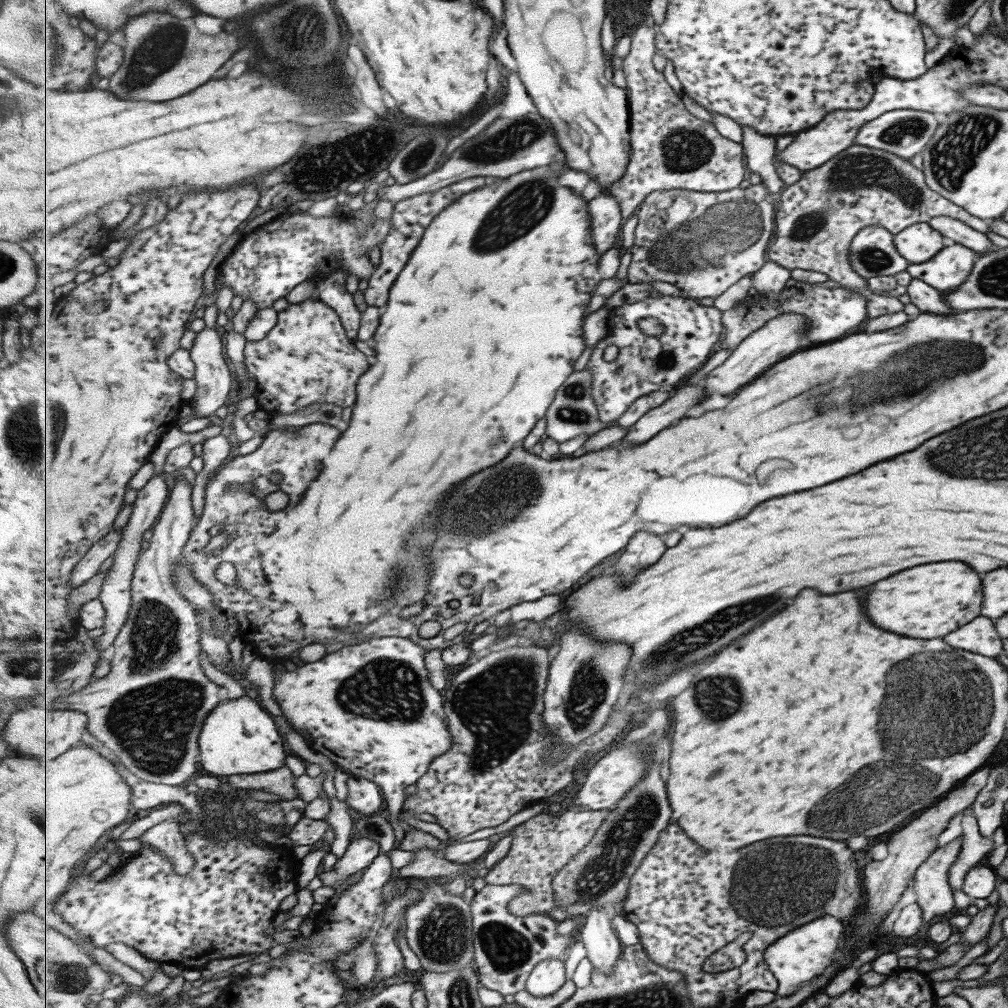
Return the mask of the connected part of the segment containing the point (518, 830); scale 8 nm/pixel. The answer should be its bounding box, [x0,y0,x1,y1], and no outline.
[484,810,610,916]

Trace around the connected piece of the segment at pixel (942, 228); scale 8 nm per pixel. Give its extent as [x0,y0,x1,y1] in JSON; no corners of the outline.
[927,216,997,254]

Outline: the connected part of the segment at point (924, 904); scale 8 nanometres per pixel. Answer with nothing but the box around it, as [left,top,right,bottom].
[910,835,961,925]

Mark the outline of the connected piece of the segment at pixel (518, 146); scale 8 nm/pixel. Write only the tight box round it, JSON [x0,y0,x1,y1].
[377,112,563,204]

